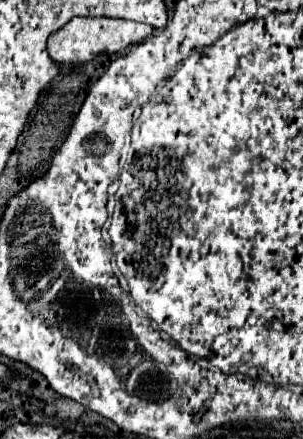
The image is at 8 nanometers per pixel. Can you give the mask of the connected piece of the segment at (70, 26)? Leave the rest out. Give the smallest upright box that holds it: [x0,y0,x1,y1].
[47,18,155,62]

